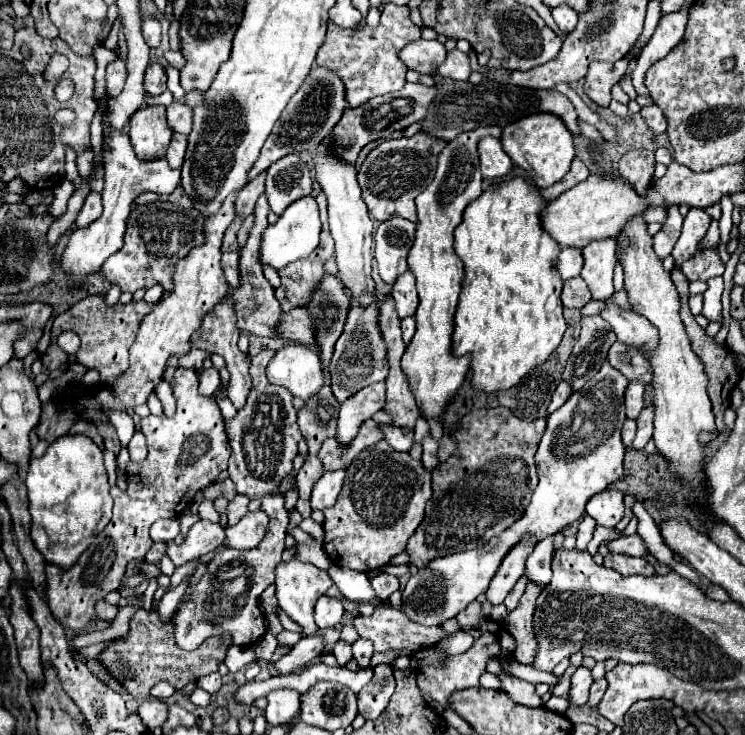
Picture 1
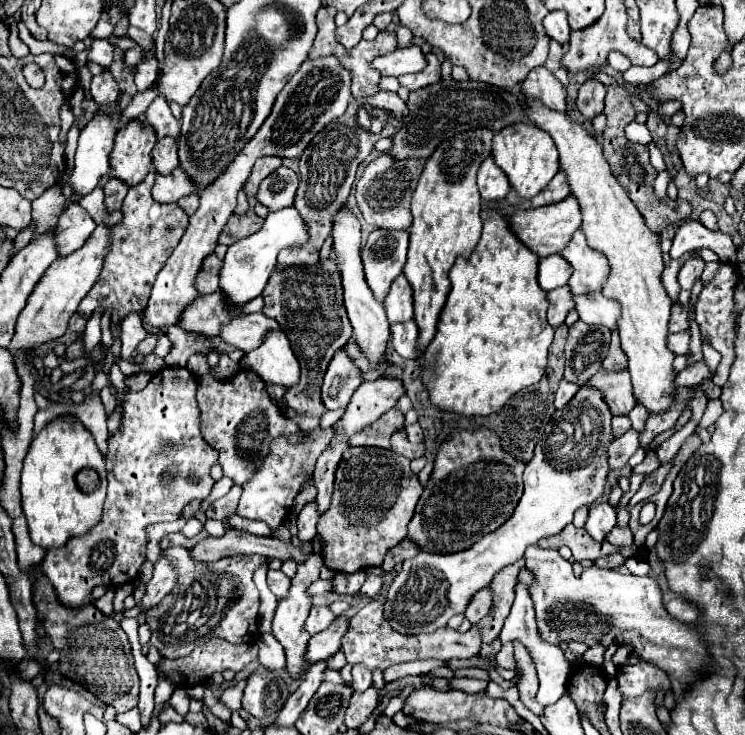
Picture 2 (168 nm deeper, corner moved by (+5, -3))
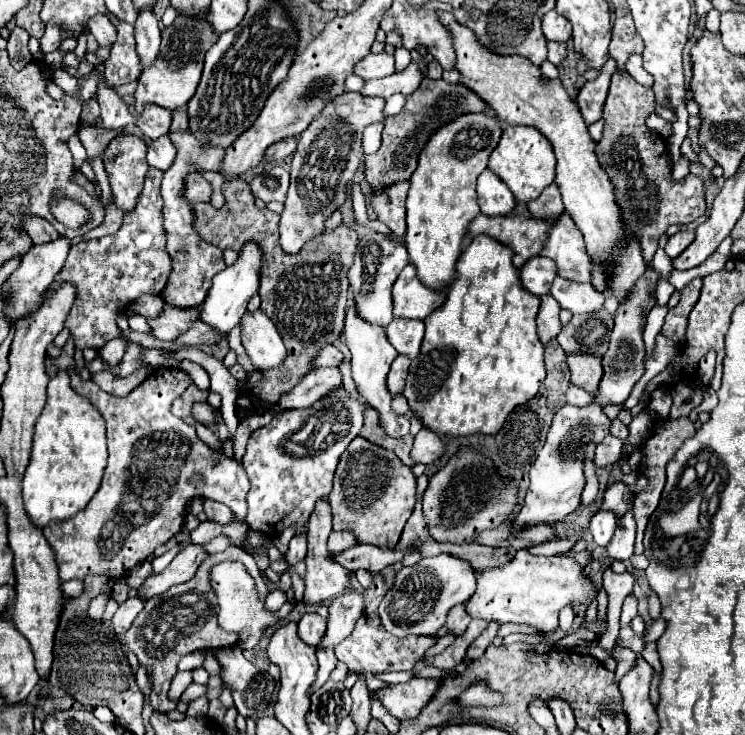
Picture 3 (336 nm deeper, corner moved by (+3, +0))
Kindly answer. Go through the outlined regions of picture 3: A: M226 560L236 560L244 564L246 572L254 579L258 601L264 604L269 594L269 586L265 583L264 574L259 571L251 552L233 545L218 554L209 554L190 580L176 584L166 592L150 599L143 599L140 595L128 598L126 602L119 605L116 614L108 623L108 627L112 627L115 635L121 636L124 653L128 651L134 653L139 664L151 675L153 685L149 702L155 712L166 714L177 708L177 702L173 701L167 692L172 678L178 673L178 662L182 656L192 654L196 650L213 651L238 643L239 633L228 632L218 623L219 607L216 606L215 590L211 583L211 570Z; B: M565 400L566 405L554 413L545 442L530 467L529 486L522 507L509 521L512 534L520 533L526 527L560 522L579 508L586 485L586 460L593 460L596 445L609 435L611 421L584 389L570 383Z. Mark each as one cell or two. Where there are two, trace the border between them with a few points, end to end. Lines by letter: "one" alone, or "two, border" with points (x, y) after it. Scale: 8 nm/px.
A: two, border (147, 599), (129, 628), (121, 637)
B: two, border (594, 401), (585, 406), (566, 405)

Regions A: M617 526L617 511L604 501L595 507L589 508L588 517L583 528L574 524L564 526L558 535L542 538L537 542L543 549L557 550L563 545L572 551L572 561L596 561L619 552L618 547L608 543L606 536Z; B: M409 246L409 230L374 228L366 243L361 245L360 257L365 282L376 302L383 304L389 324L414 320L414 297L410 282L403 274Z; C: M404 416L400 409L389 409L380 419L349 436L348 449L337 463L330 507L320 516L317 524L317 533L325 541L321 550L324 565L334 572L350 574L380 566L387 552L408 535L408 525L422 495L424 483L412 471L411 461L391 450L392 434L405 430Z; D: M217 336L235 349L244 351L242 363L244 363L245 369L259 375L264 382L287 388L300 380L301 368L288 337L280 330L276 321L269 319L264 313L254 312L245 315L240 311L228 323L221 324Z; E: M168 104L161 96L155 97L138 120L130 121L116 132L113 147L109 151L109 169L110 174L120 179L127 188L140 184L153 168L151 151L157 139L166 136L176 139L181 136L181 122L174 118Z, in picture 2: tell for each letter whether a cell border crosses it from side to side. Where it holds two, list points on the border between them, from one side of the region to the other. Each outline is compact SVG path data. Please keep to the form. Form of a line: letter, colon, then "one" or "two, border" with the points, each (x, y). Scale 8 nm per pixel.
A: two, border (584, 527), (595, 540), (605, 540)
B: two, border (402, 274), (391, 283), (383, 303)
C: two, border (349, 446), (369, 445), (390, 450)
D: two, border (279, 330), (268, 330), (263, 335), (259, 344), (245, 353)
E: two, border (136, 121), (141, 126), (147, 126), (157, 138)

